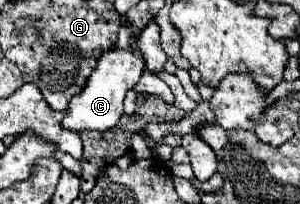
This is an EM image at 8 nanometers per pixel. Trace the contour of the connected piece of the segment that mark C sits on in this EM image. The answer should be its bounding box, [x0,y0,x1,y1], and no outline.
[63,48,145,134]

